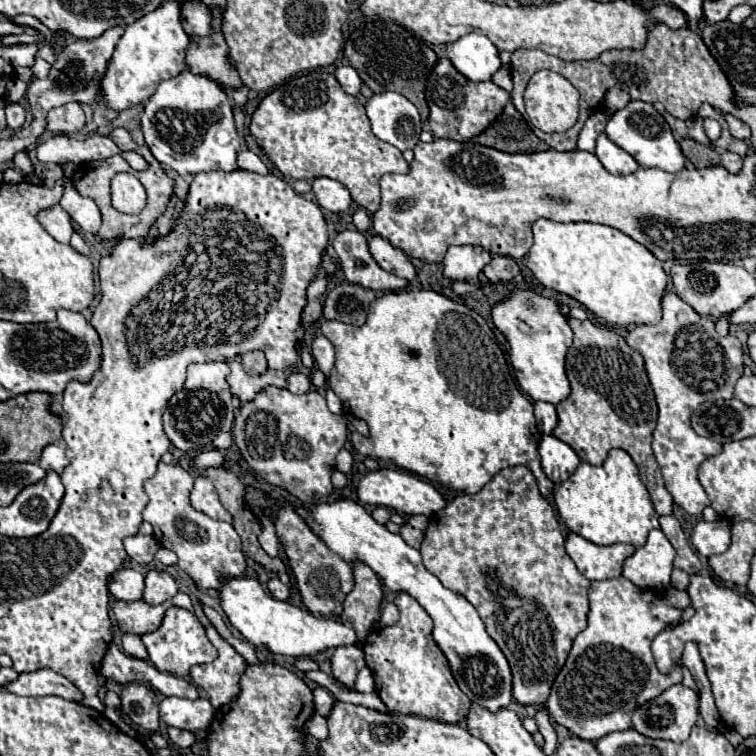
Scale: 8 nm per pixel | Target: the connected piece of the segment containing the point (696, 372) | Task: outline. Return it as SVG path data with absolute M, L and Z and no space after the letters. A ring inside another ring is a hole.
M673 292L661 298L663 318L655 326L635 326L627 332L625 342L645 360L645 370L659 406L657 428L653 432L653 452L677 506L693 516L709 506L705 488L697 480L697 468L703 460L719 454L719 442L701 438L691 428L691 412L705 400L731 400L733 386L743 376L743 344L733 336L719 336L711 318L699 316Z

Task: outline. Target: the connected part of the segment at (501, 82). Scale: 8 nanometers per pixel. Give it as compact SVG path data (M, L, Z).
M499 68L491 80L493 80L497 86L501 86L503 90L507 90L507 92L511 90L511 72L509 72L509 68Z

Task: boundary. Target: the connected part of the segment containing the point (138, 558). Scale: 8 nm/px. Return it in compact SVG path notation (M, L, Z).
M137 534L137 536L129 536L125 540L125 550L127 550L129 558L139 564L149 564L159 548L161 546L159 546L159 542L155 542L153 536Z

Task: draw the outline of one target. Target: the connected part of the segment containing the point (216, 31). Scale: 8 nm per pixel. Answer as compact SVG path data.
M211 8L211 28L213 32L209 36L191 36L191 46L187 46L187 70L191 70L193 74L207 74L207 78L211 78L213 82L219 82L219 86L223 86L223 90L237 90L243 86L237 68L231 62L229 56L229 46L221 34L221 8Z

